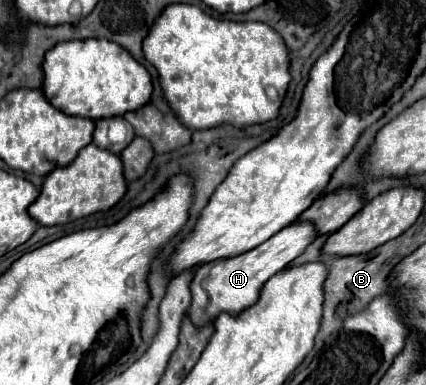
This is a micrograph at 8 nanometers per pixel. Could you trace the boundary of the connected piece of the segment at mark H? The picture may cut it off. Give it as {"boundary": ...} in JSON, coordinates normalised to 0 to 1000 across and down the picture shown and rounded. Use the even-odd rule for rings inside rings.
{"boundary":[[[702,571],[641,608],[622,634],[608,634],[561,665],[519,670],[477,686],[448,732],[453,784],[444,795],[444,821],[453,842],[477,847],[481,831],[505,831],[519,810],[561,810],[566,800],[580,800],[589,784],[608,774],[613,743],[650,701],[664,701],[683,675],[707,665],[744,613],[749,613],[744,587],[730,571],[711,571],[711,577]]]}

